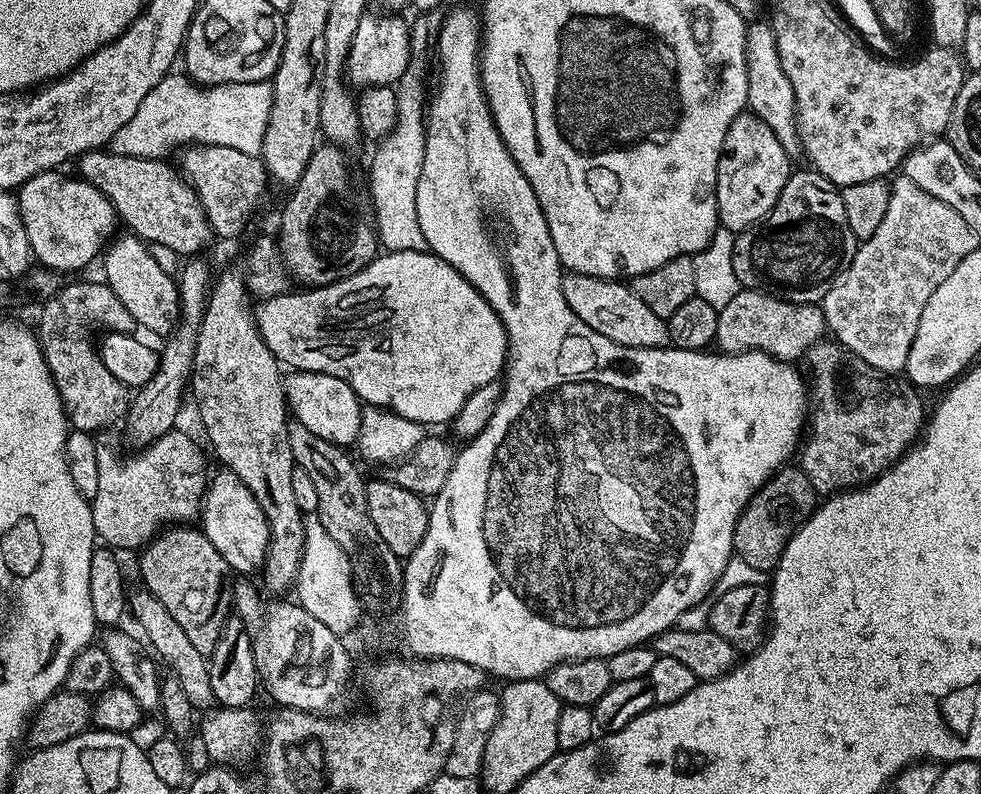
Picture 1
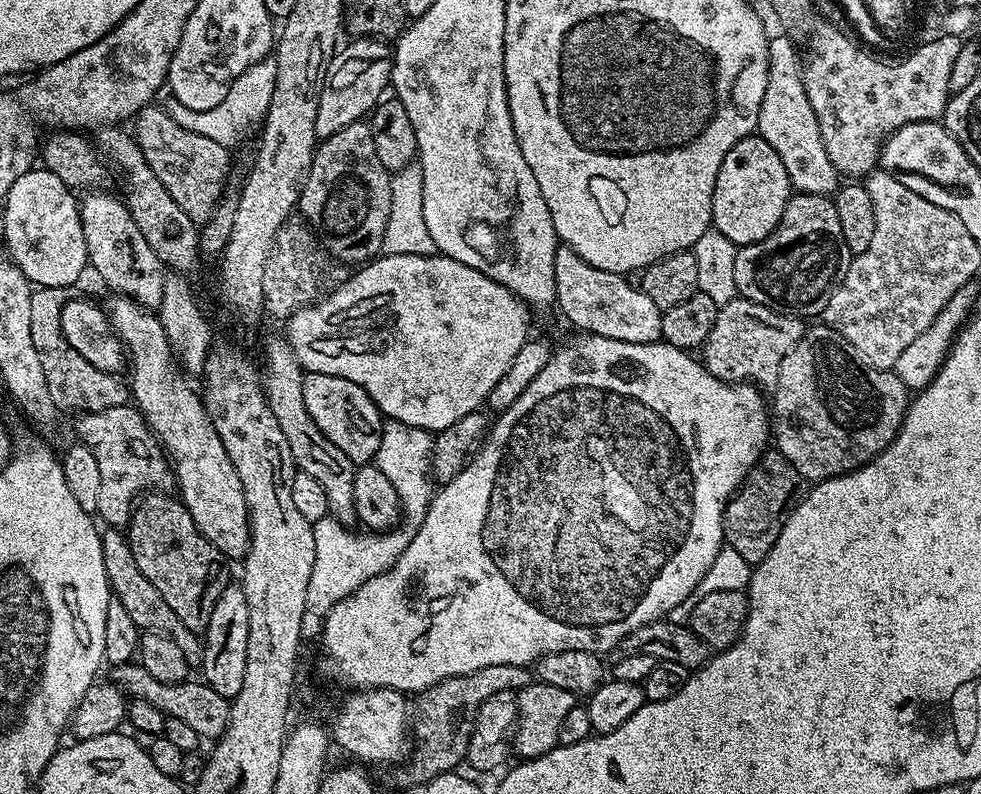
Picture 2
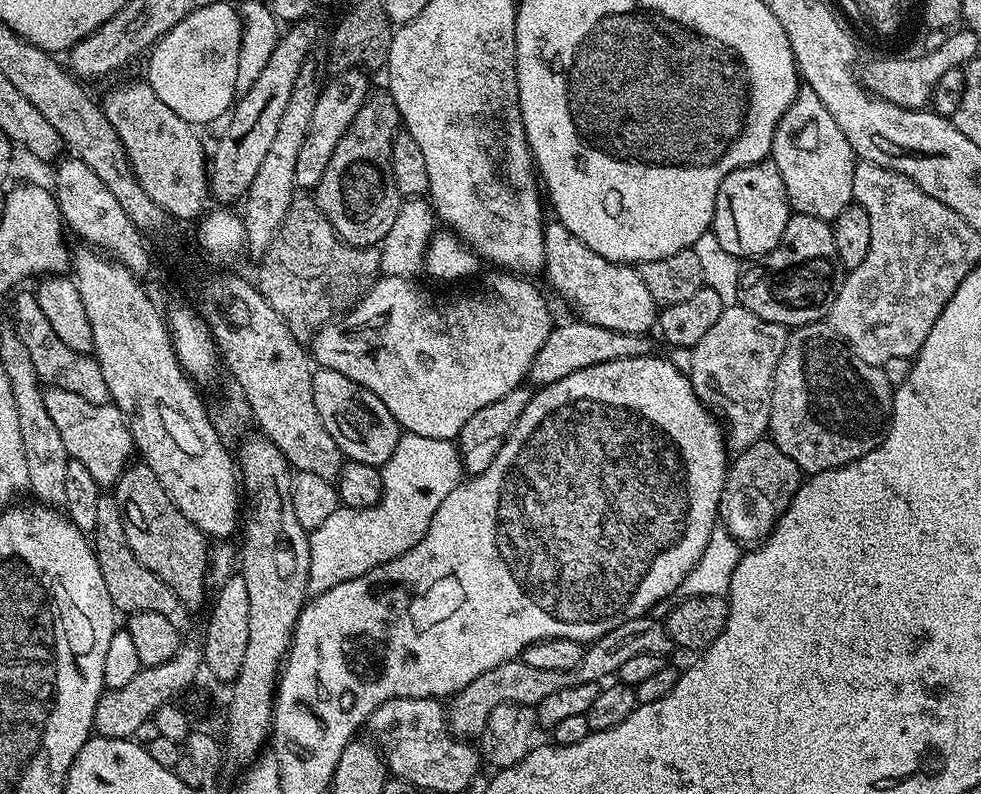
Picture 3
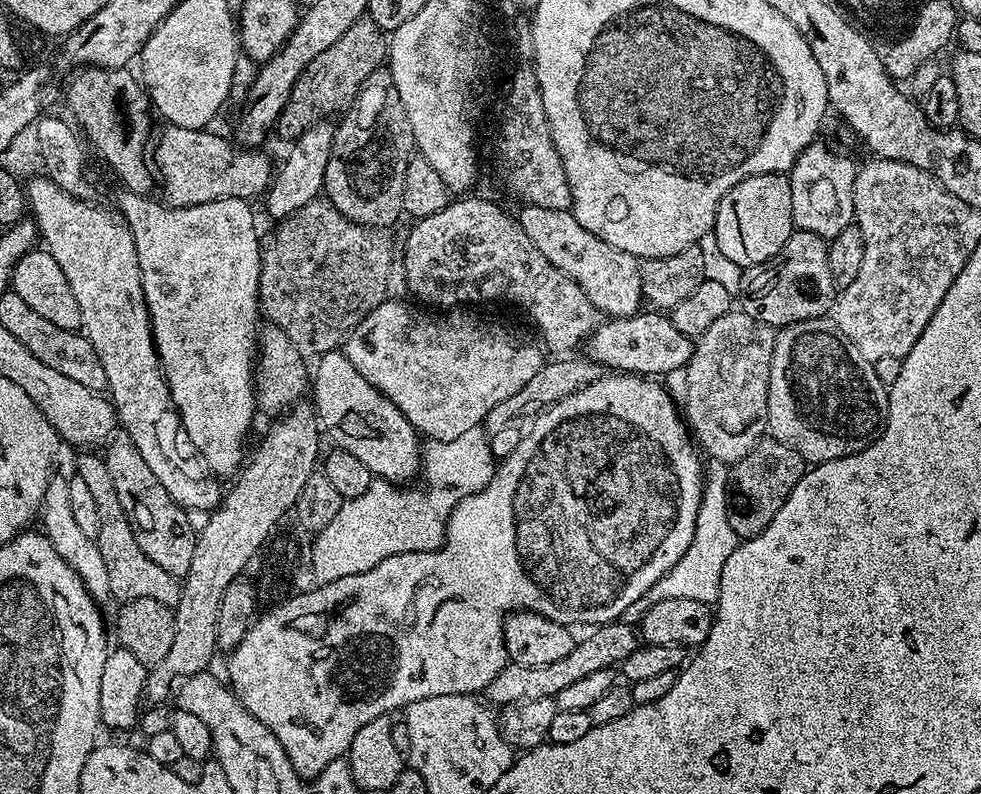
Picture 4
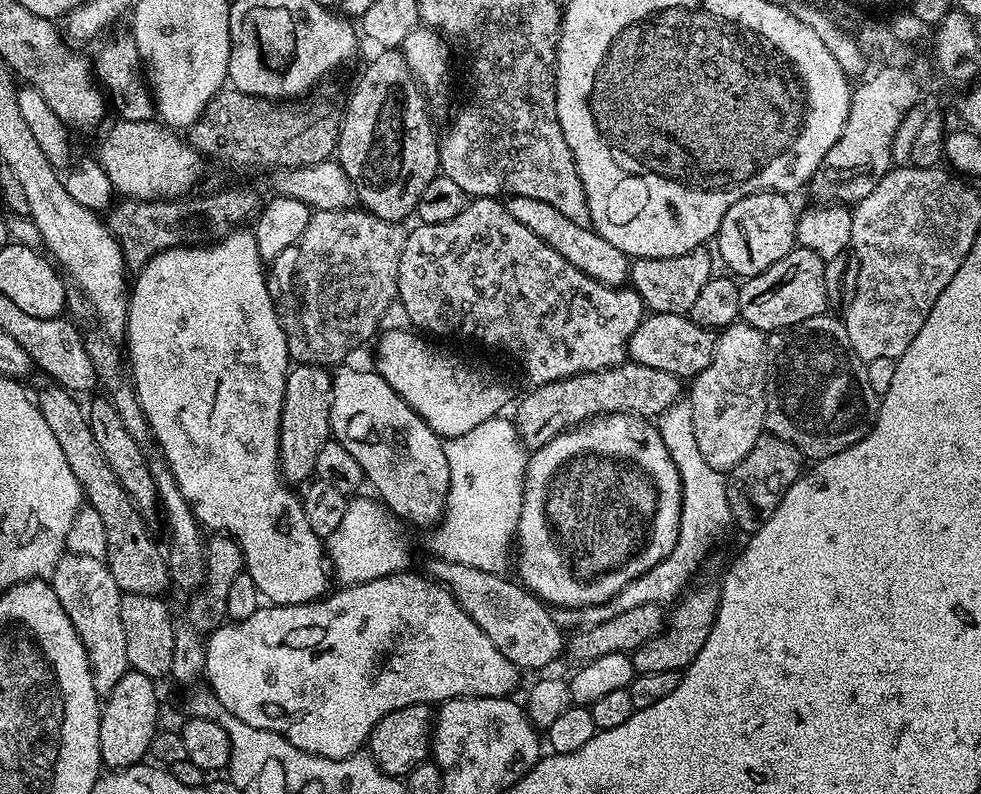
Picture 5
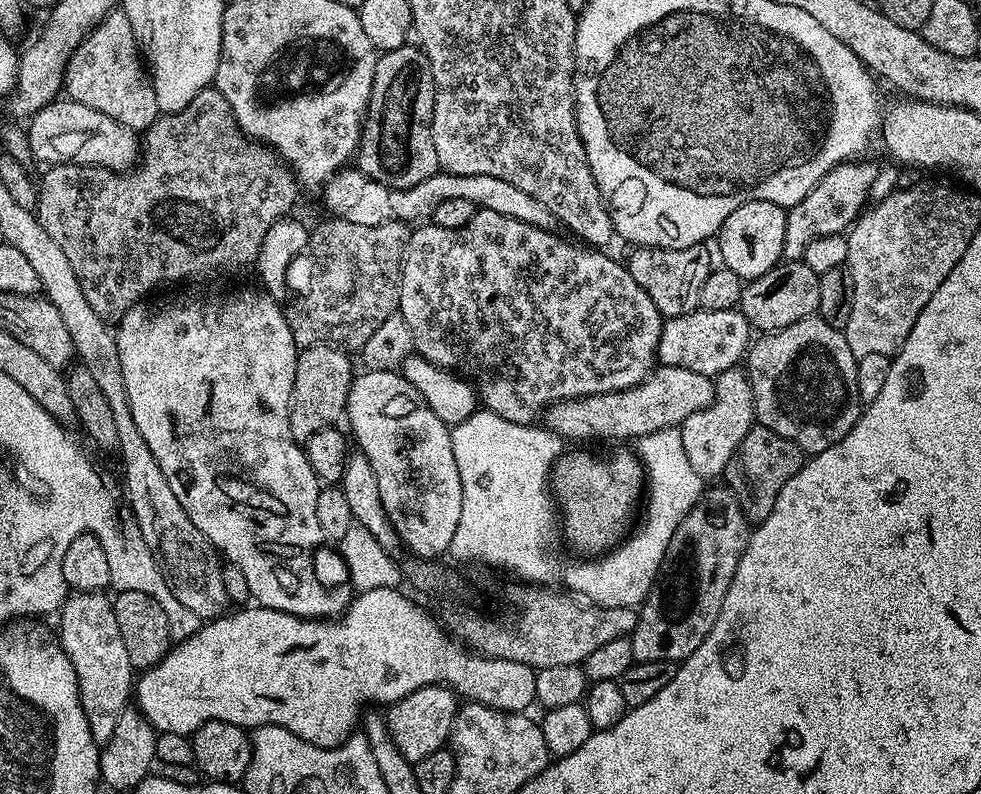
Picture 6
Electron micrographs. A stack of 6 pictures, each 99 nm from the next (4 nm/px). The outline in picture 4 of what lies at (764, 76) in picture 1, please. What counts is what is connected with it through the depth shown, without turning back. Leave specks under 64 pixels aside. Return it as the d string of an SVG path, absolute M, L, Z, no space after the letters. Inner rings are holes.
M813 142L800 153L800 157L794 162L792 171L787 173L790 182L790 198L792 199L792 222L801 232L818 234L825 238L831 238L846 230L854 224L856 211L854 210L854 178L858 168L848 156L839 156L831 152L821 142Z

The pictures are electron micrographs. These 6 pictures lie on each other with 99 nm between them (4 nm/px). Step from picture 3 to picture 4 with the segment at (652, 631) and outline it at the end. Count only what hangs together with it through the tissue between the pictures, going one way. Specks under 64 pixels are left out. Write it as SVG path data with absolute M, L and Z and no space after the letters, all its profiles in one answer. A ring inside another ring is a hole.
M617 622L601 624L593 627L588 637L581 639L558 662L550 662L550 666L518 666L511 662L505 663L501 672L495 676L486 689L486 696L493 705L521 704L523 700L537 700L538 698L555 698L566 686L573 682L579 682L581 678L590 678L597 670L615 669L623 665L630 654L634 654L641 647L642 640L637 629L630 625L622 625Z

